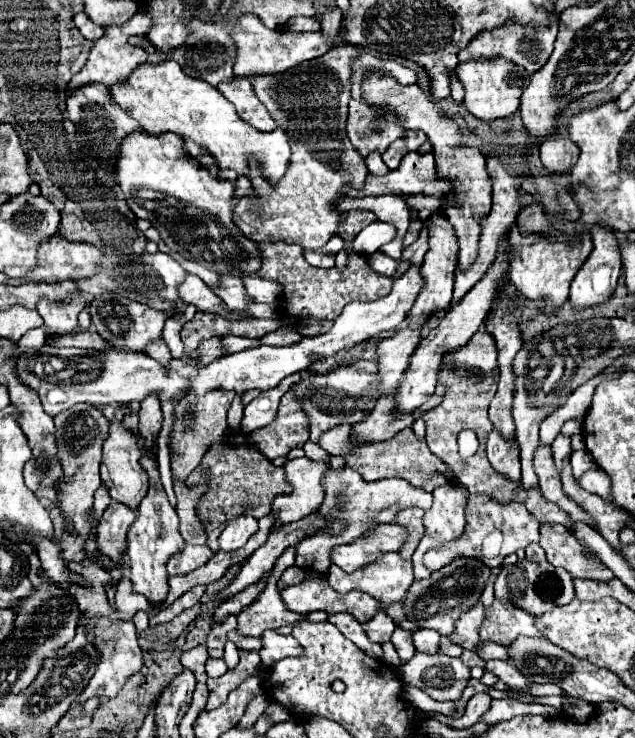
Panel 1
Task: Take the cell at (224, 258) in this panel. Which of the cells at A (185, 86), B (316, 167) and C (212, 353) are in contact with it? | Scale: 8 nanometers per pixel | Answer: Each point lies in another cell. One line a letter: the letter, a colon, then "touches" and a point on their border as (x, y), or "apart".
A: touches (165, 132)
B: touches (239, 227)
C: apart

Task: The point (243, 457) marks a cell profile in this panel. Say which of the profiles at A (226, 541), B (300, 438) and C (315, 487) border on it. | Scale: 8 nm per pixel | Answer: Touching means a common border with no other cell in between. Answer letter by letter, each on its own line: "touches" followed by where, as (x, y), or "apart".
A: touches (243, 514)
B: touches (257, 450)
C: touches (282, 494)

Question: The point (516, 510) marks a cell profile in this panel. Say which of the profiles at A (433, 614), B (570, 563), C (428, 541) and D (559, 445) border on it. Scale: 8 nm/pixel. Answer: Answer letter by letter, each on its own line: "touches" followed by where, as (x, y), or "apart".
A: touches (464, 557)
B: touches (539, 532)
C: touches (447, 541)
D: apart

